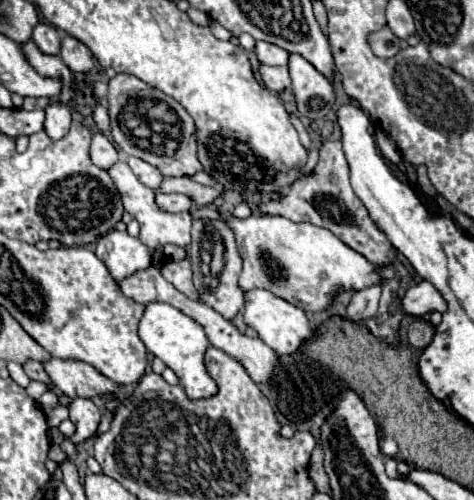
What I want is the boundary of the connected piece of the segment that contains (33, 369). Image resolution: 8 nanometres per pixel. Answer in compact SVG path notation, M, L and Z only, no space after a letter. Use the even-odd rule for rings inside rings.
M28 360L28 362L24 364L24 370L26 370L26 374L28 374L28 378L30 378L30 380L44 382L44 384L52 384L52 380L48 378L48 374L46 374L46 370L44 370L44 366L42 366L40 362Z

